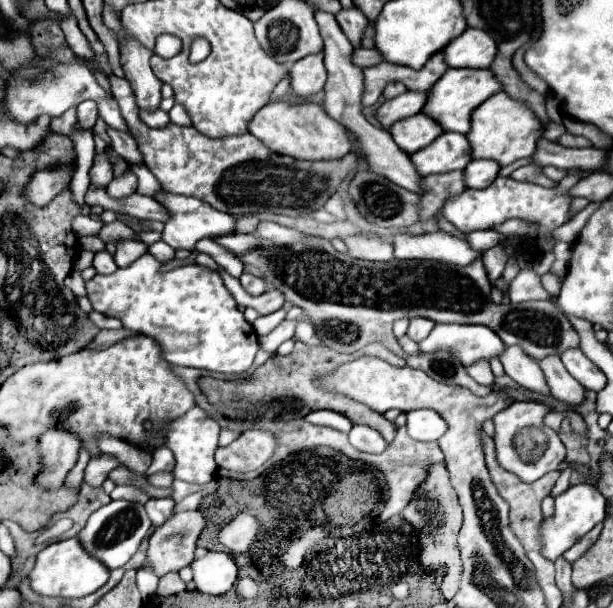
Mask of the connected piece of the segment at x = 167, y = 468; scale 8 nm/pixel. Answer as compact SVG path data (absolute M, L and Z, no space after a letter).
M159 448L153 454L153 462L147 470L147 476L157 474L157 472L173 472L173 468L175 468L175 458L173 458L171 450L169 448Z

